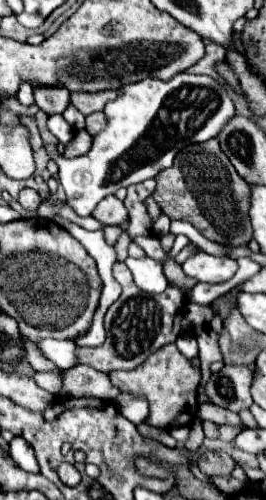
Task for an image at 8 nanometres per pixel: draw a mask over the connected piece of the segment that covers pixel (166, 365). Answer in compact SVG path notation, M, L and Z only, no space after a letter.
M176 344L162 346L162 350L156 350L146 358L146 362L134 370L116 370L110 372L110 382L126 394L134 396L144 396L150 404L150 414L146 422L150 426L160 426L160 428L178 428L178 426L188 426L196 418L198 410L198 398L196 398L196 388L200 382L200 370L192 368L190 360L180 354Z

